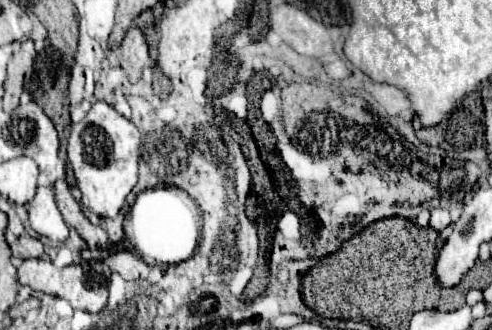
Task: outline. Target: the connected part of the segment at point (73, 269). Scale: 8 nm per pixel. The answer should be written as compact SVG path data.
M25 259L21 263L21 267L17 269L17 279L21 285L31 287L33 291L49 293L49 295L55 295L55 297L69 301L73 309L99 313L107 305L107 281L109 281L107 267L101 271L89 269L89 273L83 273L81 265L67 265L67 267L59 269L51 261L45 261L45 259Z

